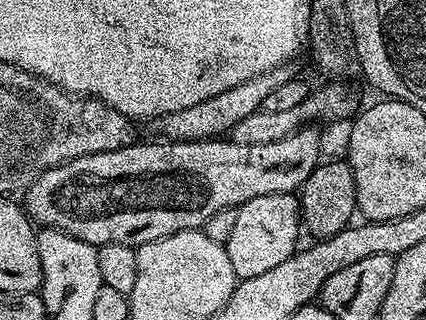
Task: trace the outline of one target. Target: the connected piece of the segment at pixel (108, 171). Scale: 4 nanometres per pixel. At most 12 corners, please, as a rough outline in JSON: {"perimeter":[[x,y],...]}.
{"perimeter":[[306,125],[267,145],[134,141],[47,169],[34,224],[98,248],[296,192]]}

